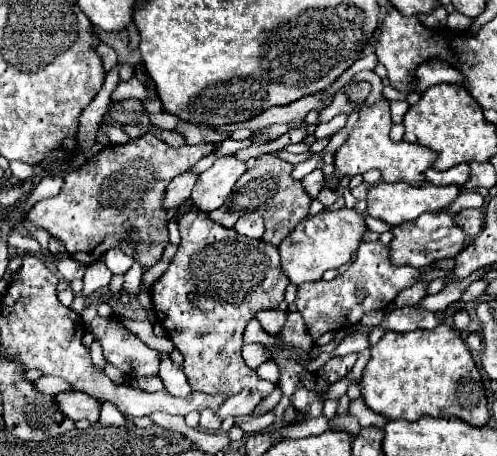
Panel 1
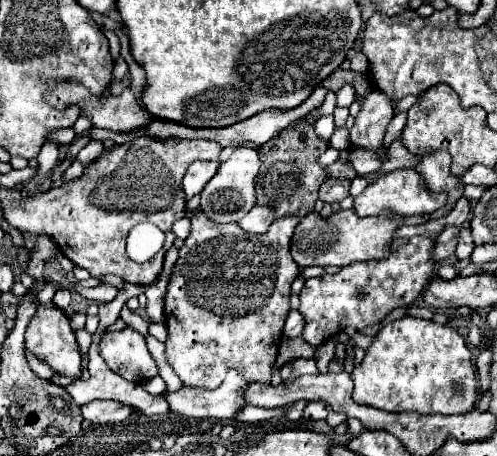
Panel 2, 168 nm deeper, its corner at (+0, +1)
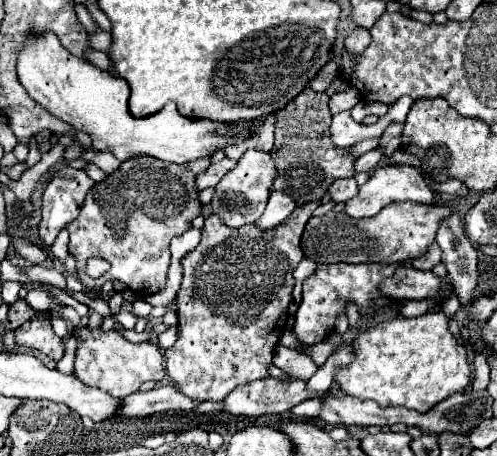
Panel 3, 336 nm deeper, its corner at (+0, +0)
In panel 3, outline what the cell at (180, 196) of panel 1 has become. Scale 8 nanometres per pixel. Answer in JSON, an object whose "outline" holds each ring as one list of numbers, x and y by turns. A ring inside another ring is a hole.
{"outline":[[224,158,224,160,216,162,216,164,210,164,208,170,204,170,202,174,196,176,196,188,198,188,198,190,204,190,204,188,208,188,208,186,216,186,216,184,220,182,220,178,222,178,228,170,232,170,234,166,236,166,236,162,230,160,230,158]]}

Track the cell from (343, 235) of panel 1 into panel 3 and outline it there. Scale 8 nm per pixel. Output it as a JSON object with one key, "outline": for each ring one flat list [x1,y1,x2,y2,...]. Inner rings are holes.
{"outline":[[394,202,382,208,376,216,354,220,344,212,328,212,324,216,312,216,302,234,302,252,306,258,316,264,336,264,350,262,362,264,378,256,378,262,386,262,396,254,396,262,406,258,414,260,418,254,424,254,434,242,440,220,450,214,450,208,438,204,416,204,416,202]]}

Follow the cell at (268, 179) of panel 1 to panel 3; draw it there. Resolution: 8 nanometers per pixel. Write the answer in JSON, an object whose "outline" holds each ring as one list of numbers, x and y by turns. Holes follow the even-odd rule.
{"outline":[[312,88,302,90,290,106,276,114,276,144,270,150,270,156,274,158,278,176,272,182,272,192,282,190,298,204,306,204,320,200,336,178,354,176,354,160,344,148,334,146,330,140,330,118,328,96,324,92,314,92]]}

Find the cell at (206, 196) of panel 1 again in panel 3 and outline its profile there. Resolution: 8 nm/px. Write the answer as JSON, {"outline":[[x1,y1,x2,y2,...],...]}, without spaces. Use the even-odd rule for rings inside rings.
{"outline":[[252,148,246,150,242,154,242,158,238,160,236,168,232,168,230,174,226,174,214,188,210,212,218,214,230,228,254,224,266,208,266,202,270,196,270,182,274,180,274,174,276,174,276,166,268,152,260,152,260,150,252,150]]}

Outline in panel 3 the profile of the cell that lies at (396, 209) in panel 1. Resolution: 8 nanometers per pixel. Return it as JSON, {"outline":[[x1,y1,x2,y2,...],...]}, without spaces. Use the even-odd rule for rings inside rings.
{"outline":[[400,164,380,166,374,170,370,180,364,186,360,186,358,194,346,202,344,212,352,218,368,218,368,216,378,214,378,210,382,210,382,206,388,206,392,202,410,200,410,202,418,202,418,204,432,204,434,198,436,198,434,192,430,190,430,186,426,184,426,180,422,178,422,174,416,168,400,166]]}

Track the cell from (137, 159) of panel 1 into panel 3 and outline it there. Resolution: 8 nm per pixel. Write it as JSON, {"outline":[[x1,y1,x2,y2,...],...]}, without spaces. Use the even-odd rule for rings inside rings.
{"outline":[[132,156,120,164,118,170,106,176,104,182,96,182,80,208,80,214,76,220,72,220,66,230,70,232,70,242,68,242,68,252,76,260,76,270,80,282,88,290,100,290,104,282,108,280,120,280,124,282,132,292,140,296,156,294,158,290,164,288,167,281,168,266,170,266,170,240,188,228,192,228,192,220,200,216,200,202,198,202,198,190,194,186,194,178,198,172,206,170,210,166,212,156,198,158,186,164,170,164,152,156],[90,258,102,258,110,262,110,270,100,276,100,278,90,278,86,274,86,262]]}

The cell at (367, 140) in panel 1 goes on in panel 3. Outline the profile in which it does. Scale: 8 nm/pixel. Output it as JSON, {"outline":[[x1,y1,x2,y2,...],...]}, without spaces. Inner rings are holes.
{"outline":[[456,212,440,222,436,242,442,248,442,262,448,270,448,278,460,300,460,306,468,306,474,298,480,272,478,272,478,250,468,240,462,220]]}

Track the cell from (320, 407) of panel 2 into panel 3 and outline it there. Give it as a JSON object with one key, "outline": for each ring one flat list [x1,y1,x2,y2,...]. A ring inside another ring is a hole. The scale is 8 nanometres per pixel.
{"outline":[[310,398,294,406,290,412,298,418,320,418,320,408,322,408,322,398]]}

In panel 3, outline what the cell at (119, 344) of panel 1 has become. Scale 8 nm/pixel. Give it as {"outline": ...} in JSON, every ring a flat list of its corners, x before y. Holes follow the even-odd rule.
{"outline":[[62,306,60,316,66,318,72,324,72,332,76,336,80,336,76,364,74,364,74,376,78,376,84,384,106,390,114,398,126,398,128,394,136,392,136,388,140,388,142,382,146,382,146,380,156,382,156,380,164,378,164,374,166,374,164,356,156,344,152,344,152,342,140,342,140,344,128,342,116,330,90,332,88,328,80,326,80,316,70,306]]}

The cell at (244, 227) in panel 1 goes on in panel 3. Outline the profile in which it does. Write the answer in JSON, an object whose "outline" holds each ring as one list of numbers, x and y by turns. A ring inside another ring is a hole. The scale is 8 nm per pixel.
{"outline":[[270,194,268,206,266,206,264,214,258,218,256,226,260,230,270,230,270,228,282,224,292,214,294,208,296,208,296,202,288,194]]}

